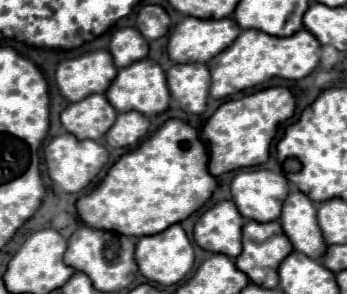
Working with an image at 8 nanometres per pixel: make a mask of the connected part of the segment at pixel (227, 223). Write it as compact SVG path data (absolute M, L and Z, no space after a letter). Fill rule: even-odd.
M219 201L197 219L193 237L205 251L237 257L241 253L241 227L243 217L233 201Z

